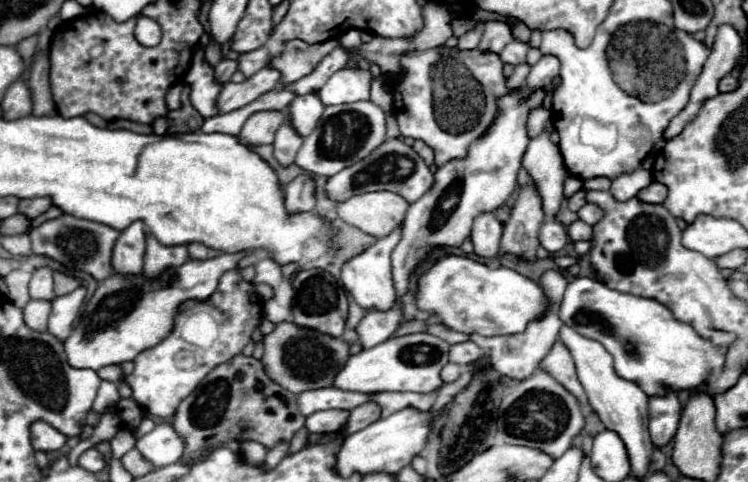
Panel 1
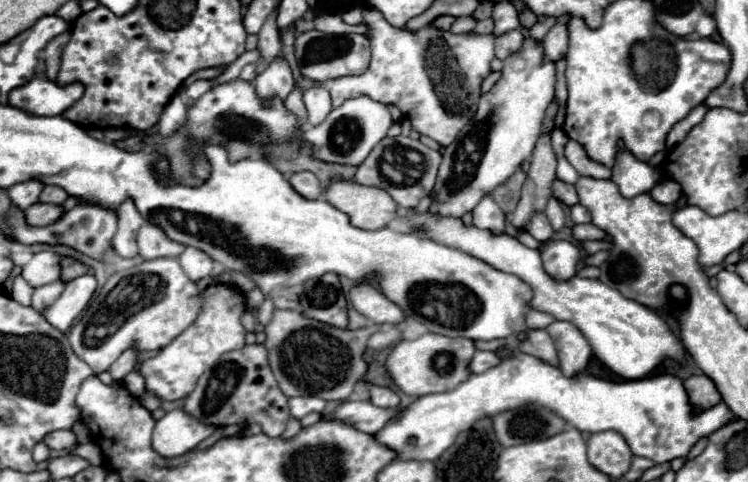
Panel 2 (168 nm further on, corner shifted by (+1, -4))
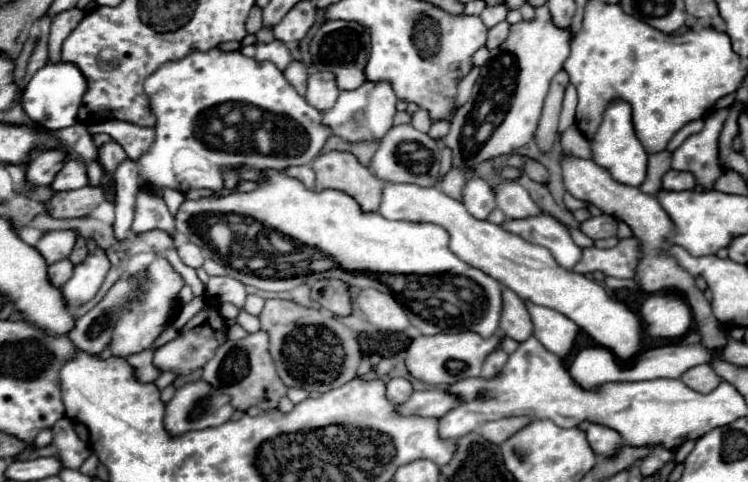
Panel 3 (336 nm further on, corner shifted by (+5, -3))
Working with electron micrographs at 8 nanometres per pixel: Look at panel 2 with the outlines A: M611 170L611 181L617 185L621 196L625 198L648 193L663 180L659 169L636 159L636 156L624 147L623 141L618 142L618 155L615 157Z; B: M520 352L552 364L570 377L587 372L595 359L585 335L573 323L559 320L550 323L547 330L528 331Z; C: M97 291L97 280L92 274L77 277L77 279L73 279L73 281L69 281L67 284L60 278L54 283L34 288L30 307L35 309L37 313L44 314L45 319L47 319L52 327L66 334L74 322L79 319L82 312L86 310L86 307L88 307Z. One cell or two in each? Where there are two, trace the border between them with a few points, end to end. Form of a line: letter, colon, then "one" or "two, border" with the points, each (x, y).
A: one
B: two, border (546, 330), (556, 350), (558, 366)
C: two, border (66, 284), (56, 299), (44, 313)

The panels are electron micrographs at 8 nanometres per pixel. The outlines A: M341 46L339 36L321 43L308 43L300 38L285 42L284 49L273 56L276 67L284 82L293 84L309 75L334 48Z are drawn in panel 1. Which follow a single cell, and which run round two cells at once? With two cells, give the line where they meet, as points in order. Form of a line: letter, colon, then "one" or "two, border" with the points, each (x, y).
A: one

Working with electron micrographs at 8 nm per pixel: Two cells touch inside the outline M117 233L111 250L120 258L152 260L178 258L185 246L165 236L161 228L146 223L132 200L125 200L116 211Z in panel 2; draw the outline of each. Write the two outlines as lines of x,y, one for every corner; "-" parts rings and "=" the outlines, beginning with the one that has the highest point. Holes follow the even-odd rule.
125,200
116,211
118,217
117,233
113,237
111,250
120,258
137,259
137,233
143,224
143,217
132,200
=
150,223
143,224
137,233
138,257
152,260
164,257
178,258
185,246
165,236
161,228

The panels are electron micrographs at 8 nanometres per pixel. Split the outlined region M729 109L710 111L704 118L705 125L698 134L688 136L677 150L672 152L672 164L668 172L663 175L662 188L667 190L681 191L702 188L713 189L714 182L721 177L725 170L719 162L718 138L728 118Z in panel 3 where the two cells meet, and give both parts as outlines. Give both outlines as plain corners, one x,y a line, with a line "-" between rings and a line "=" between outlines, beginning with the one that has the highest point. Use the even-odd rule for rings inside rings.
729,109
710,111
704,118
703,130
688,136
672,152
672,169
692,173
698,188
713,189
714,182
725,170
719,162
718,138
728,114
=
670,169
663,175
662,188
674,191
694,190
698,184
692,173

